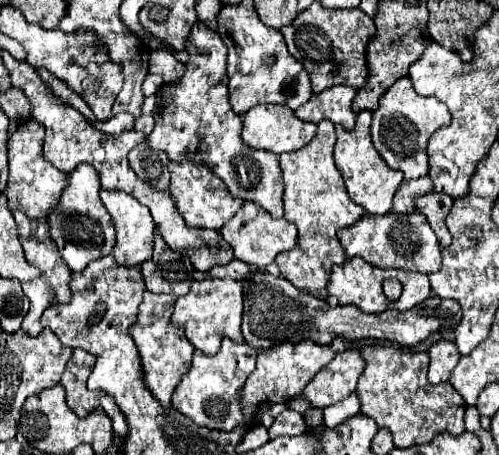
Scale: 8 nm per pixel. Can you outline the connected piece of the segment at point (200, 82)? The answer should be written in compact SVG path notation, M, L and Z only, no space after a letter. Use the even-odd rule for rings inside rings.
M197 21L187 37L189 61L185 63L185 75L177 83L165 85L157 91L157 105L153 109L155 129L147 137L151 149L167 153L171 161L189 159L193 163L205 163L219 179L223 179L227 191L243 201L255 201L273 217L283 215L283 173L279 169L279 155L269 151L255 151L241 139L241 115L237 115L227 95L227 47L217 31L211 31L205 23ZM199 135L195 153L189 153L191 137Z

